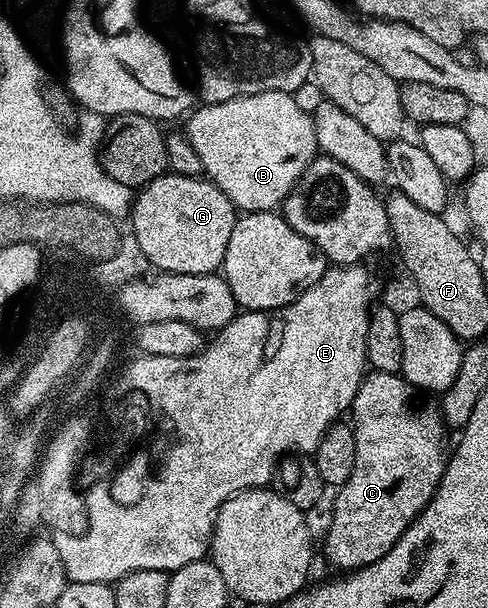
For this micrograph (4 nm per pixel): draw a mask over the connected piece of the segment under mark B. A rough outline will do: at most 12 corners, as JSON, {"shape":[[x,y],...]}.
{"shape":[[287,91],[204,103],[186,134],[244,213],[318,155]]}

